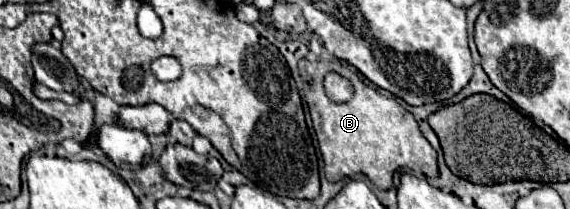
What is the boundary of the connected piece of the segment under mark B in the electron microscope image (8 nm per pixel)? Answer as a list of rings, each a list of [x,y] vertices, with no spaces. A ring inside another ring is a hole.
[[[300,61],[304,97],[312,115],[312,125],[318,135],[324,171],[328,181],[340,181],[352,175],[366,175],[378,189],[390,189],[398,169],[412,169],[426,177],[438,177],[434,147],[424,139],[416,119],[392,97],[382,95],[372,85],[366,85],[354,67],[344,61]],[[334,71],[354,85],[354,97],[348,103],[334,103],[324,91],[324,77]]]

